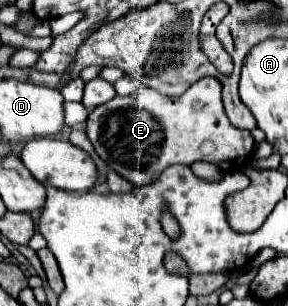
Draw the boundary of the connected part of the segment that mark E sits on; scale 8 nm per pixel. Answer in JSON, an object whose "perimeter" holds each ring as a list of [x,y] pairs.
{"perimeter":[[[205,76],[197,80],[187,92],[175,98],[167,98],[149,86],[139,86],[137,92],[133,92],[131,96],[125,96],[125,98],[115,96],[111,102],[91,110],[85,122],[85,132],[95,146],[95,152],[117,174],[121,174],[123,178],[129,178],[137,188],[147,186],[147,182],[155,180],[161,174],[161,170],[165,170],[171,164],[189,166],[191,162],[197,162],[197,160],[205,160],[217,166],[223,166],[233,160],[237,160],[237,164],[245,164],[251,156],[251,150],[253,150],[251,146],[255,144],[255,140],[249,130],[239,130],[229,122],[221,102],[221,90],[223,86],[213,76]]]}

